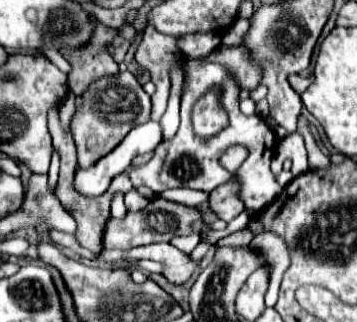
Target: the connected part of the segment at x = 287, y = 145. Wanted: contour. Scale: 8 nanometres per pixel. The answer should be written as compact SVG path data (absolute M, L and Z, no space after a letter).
M292 133L282 137L277 144L276 154L271 161L271 171L277 175L282 171L283 162L286 159L292 161L292 175L302 175L308 171L308 155L304 147L304 139L300 133Z

